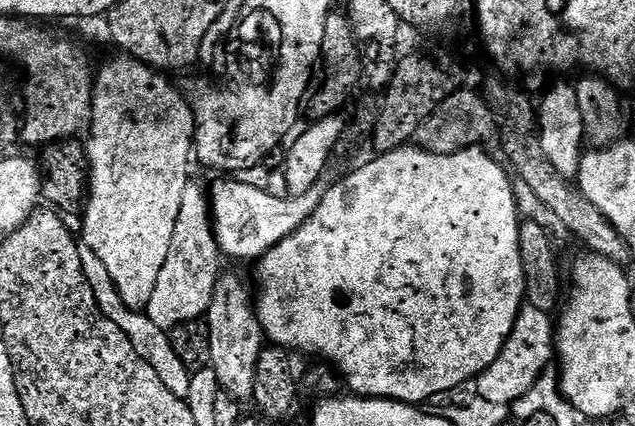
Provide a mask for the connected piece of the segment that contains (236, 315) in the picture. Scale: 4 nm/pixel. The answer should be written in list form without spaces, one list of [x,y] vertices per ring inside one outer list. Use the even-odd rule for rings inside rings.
[[[219,275],[214,300],[206,312],[204,323],[210,327],[210,364],[218,369],[219,385],[234,400],[249,401],[256,386],[252,366],[264,347],[264,333],[252,299],[251,285],[249,288],[238,276]],[[234,360],[242,361],[234,364]]]

